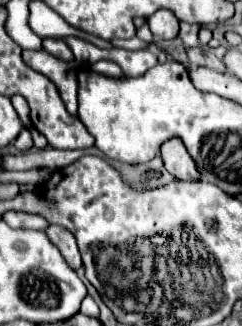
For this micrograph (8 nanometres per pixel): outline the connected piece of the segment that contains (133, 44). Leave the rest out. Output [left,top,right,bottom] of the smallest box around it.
[110,36,149,50]

